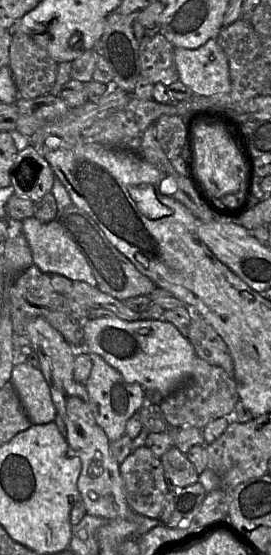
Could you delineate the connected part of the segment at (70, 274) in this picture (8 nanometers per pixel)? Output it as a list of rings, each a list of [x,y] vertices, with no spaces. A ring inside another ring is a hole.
[[[32,216],[19,224],[19,230],[30,247],[33,264],[42,273],[61,275],[71,281],[82,281],[92,287],[97,287],[97,281],[85,257],[57,220],[42,223]]]

